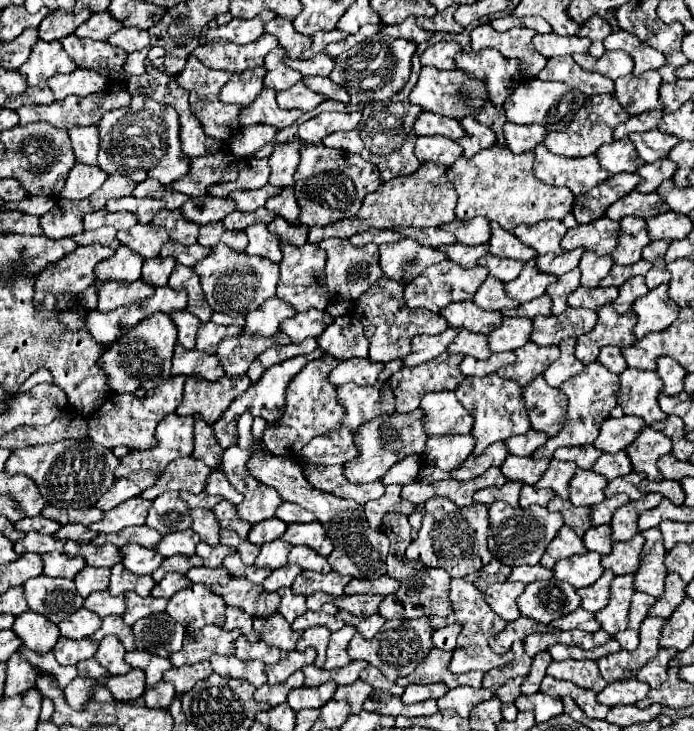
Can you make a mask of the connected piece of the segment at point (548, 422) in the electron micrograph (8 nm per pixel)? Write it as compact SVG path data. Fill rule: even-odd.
M536 376L522 388L522 398L530 414L532 430L544 432L550 438L562 430L566 418L566 396L562 390L548 386L544 376Z

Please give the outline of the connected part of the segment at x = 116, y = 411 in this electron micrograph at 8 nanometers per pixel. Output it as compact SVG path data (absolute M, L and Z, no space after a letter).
M184 376L170 378L168 382L162 382L156 390L150 390L144 398L138 398L134 394L112 394L90 418L88 418L88 436L106 446L128 446L130 450L144 450L152 446L154 430L158 422L176 412L176 408L182 404L182 388L184 388Z

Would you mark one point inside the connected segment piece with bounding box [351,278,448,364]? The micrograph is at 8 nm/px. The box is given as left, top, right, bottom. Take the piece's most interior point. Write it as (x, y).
(389, 326)

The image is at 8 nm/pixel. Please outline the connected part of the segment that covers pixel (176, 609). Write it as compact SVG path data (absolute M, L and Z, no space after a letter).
M192 584L186 590L180 590L168 600L166 612L176 622L184 624L188 632L204 628L206 624L222 626L224 624L224 600L216 598L208 586Z

